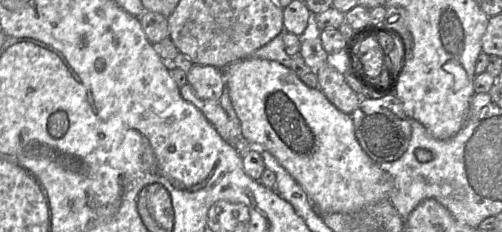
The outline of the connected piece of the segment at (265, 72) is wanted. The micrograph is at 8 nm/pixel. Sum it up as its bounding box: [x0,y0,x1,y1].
[223,56,393,213]

